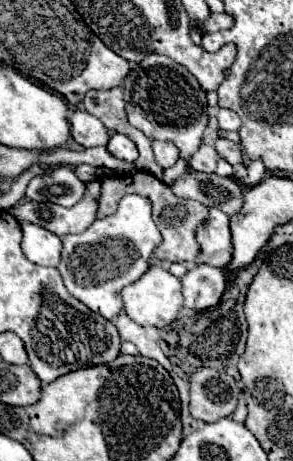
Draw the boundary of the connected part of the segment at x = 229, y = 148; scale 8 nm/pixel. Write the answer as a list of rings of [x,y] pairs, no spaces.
[[[216,138],[216,152],[220,154],[220,158],[228,160],[232,166],[236,164],[242,164],[242,150],[238,144],[230,142],[228,138]]]

